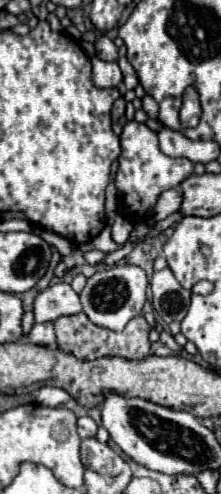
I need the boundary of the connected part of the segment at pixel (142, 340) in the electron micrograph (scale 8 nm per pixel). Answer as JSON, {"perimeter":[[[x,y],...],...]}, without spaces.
{"perimeter":[[[85,313],[71,315],[71,317],[59,317],[55,321],[55,333],[57,333],[59,349],[75,355],[81,361],[95,361],[101,357],[123,357],[129,361],[139,361],[151,353],[151,341],[149,341],[151,329],[153,327],[145,321],[143,315],[133,317],[123,331],[111,331],[111,329],[97,327],[89,321],[89,317]]]}

